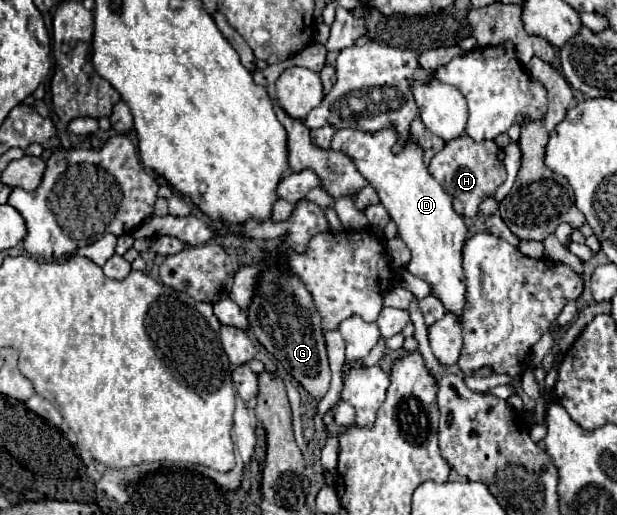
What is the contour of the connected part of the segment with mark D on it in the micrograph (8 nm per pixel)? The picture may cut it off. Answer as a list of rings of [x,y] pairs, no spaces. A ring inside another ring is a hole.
[[[394,127],[378,131],[376,135],[364,135],[356,129],[338,129],[332,137],[332,149],[344,153],[356,165],[356,169],[376,189],[380,203],[398,225],[398,237],[412,253],[406,269],[412,275],[424,279],[430,285],[432,295],[442,301],[444,309],[462,321],[466,305],[466,277],[462,269],[462,247],[466,241],[464,219],[456,215],[452,209],[452,199],[448,199],[448,193],[428,173],[420,147],[408,141],[404,151],[394,155],[394,143]]]

